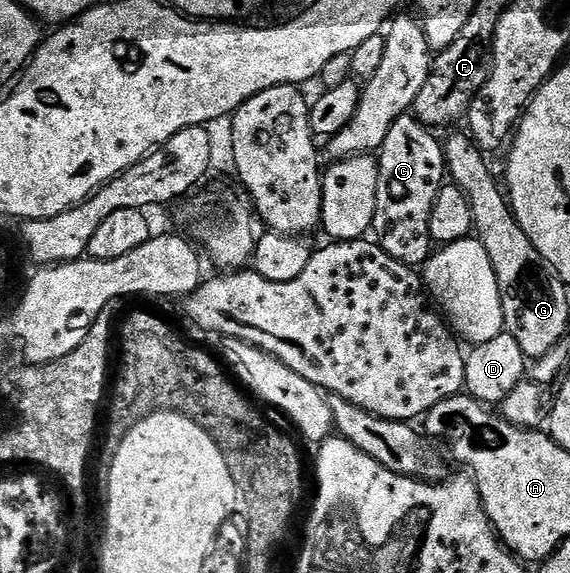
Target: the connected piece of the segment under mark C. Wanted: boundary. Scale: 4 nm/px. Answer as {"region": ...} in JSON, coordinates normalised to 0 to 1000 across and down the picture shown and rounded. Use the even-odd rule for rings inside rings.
{"region":[[[712,201],[693,208],[686,229],[679,229],[679,243],[672,243],[667,262],[660,269],[665,326],[658,340],[658,382],[651,407],[660,426],[667,428],[672,438],[679,438],[686,452],[705,455],[719,466],[744,464],[763,435],[763,422],[756,410],[756,368],[774,325],[784,316],[781,262],[770,239],[767,246],[767,239],[768,234],[751,218],[732,209],[730,202]]]}

